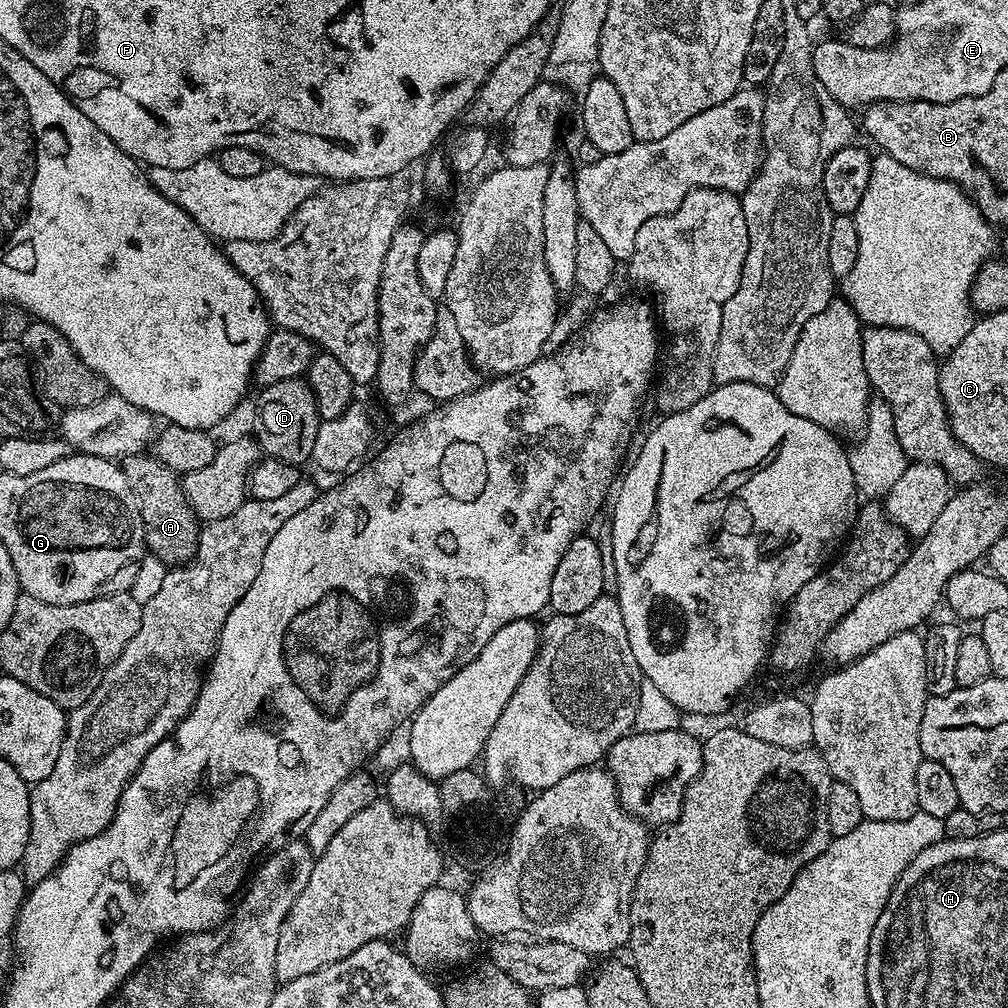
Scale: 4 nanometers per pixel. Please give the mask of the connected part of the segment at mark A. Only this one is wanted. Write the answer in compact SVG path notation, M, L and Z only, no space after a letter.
M151 454L125 456L122 467L126 482L130 482L130 490L136 495L140 507L147 551L162 560L176 558L180 564L191 560L200 541L202 524L186 498L181 477Z

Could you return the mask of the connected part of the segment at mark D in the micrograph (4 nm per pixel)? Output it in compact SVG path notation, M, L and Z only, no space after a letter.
M297 378L274 382L270 386L260 388L258 394L260 394L260 397L256 400L256 433L254 433L254 439L260 445L261 453L265 457L272 457L295 466L302 465L303 460L305 462L311 461L314 438L318 438L318 426L321 419L318 414L316 399L307 379Z

